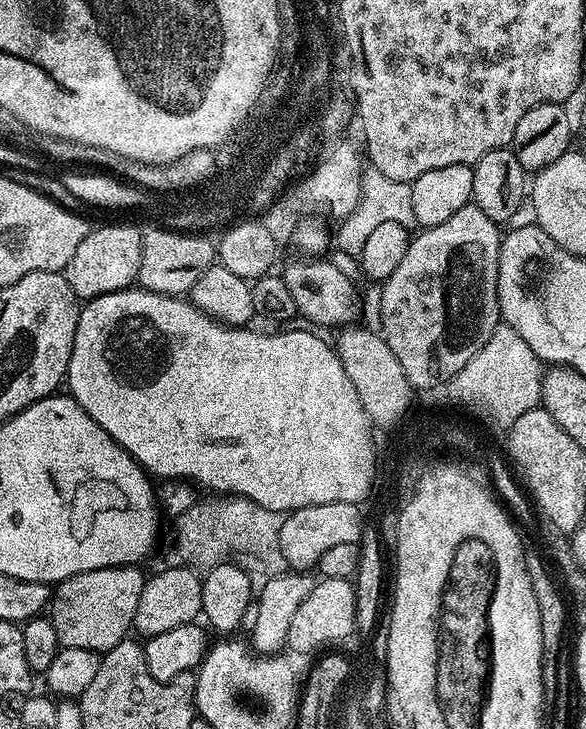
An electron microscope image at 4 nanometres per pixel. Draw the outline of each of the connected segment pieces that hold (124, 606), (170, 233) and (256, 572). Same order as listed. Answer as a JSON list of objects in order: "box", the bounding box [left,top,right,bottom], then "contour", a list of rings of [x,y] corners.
[{"box":[50,564,146,653],"contour":[[[123,564],[86,574],[74,574],[55,585],[50,601],[50,619],[61,648],[106,653],[133,631],[134,610],[146,579],[139,567]]]},{"box":[138,226,218,296],"contour":[[[156,226],[149,232],[145,231],[140,237],[142,242],[142,262],[140,263],[140,274],[138,277],[139,287],[157,292],[163,296],[179,296],[191,293],[192,287],[206,274],[206,270],[211,268],[218,256],[218,248],[215,243],[207,240],[208,236],[197,234],[195,231],[178,232],[165,226]]]},{"box":[165,494,287,579],"contour":[[[210,494],[197,499],[185,513],[174,518],[172,542],[166,548],[165,565],[191,568],[203,574],[214,566],[238,565],[257,579],[287,571],[282,555],[281,532],[287,513],[269,510],[252,503],[248,497]]]}]

